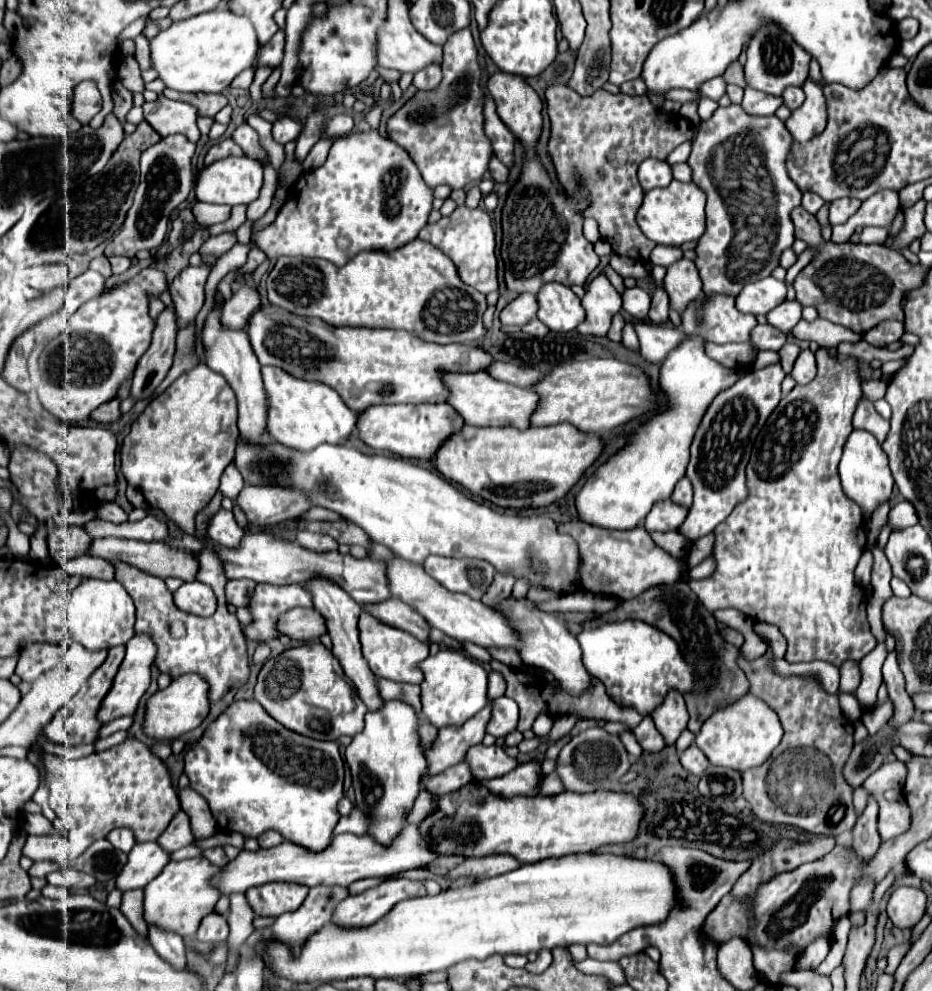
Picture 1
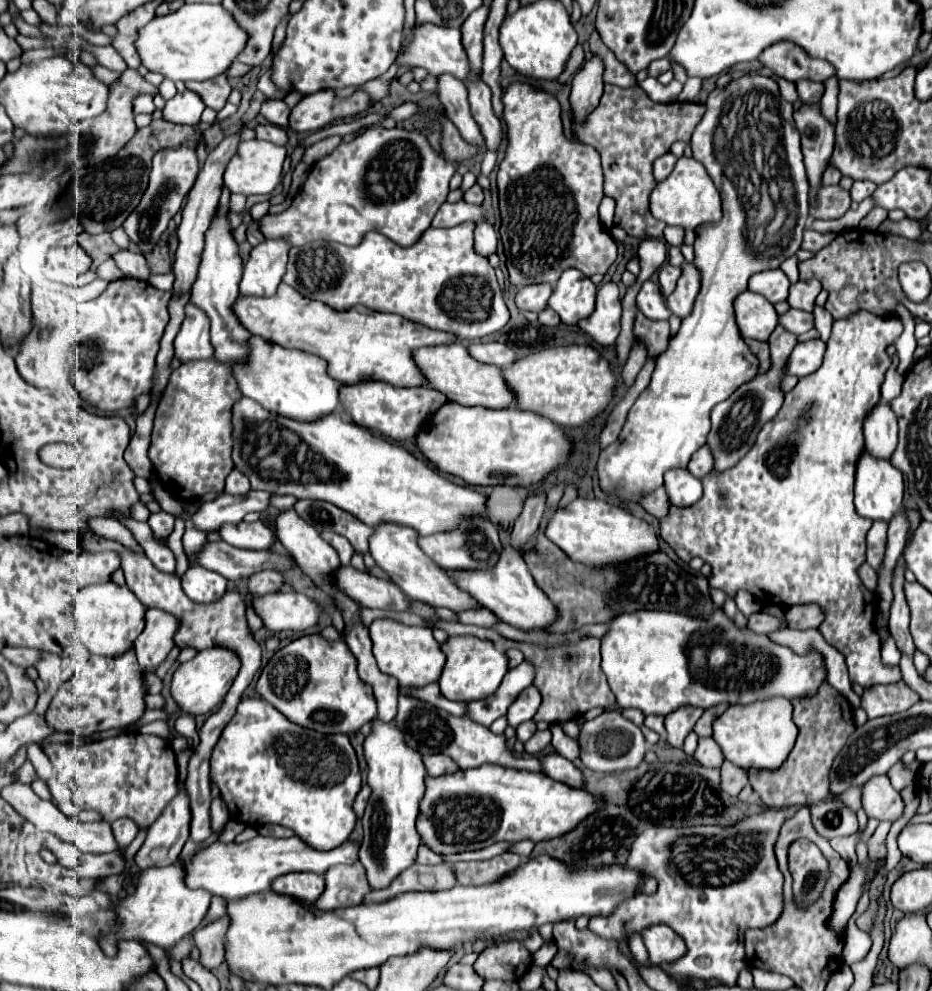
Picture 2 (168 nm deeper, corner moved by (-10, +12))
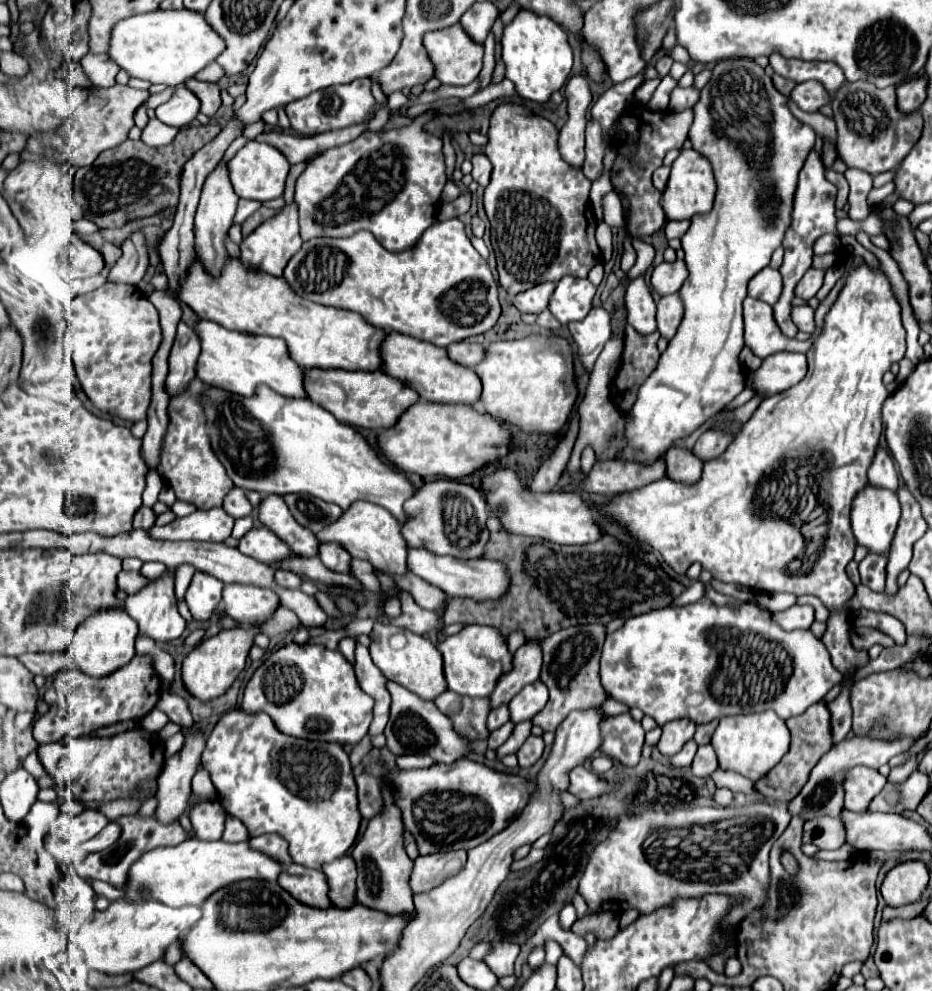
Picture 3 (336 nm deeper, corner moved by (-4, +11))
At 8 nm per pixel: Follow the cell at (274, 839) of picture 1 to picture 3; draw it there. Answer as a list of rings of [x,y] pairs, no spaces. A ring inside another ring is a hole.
[[[266,834],[266,836],[256,836],[250,838],[250,846],[254,850],[260,850],[284,864],[292,864],[292,858],[288,854],[288,844],[284,838],[280,838],[278,834]]]

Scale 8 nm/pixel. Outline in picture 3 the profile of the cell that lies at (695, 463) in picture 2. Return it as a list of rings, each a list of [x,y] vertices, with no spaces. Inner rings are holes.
[[[708,430],[708,432],[704,432],[704,434],[698,438],[698,442],[696,442],[696,446],[692,448],[692,452],[694,452],[702,462],[708,462],[708,460],[718,458],[718,456],[728,448],[728,444],[730,444],[730,438],[728,438],[726,434],[716,432],[716,430]]]

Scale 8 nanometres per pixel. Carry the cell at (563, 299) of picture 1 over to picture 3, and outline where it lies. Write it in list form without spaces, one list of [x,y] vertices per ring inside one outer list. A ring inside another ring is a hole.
[[[564,276],[550,298],[548,310],[560,324],[582,320],[592,308],[594,292],[596,288],[590,284],[590,280]]]

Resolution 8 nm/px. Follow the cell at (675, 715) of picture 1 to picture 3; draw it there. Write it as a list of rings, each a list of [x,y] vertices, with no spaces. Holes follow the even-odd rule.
[[[686,718],[672,720],[662,726],[662,738],[658,742],[658,750],[664,756],[674,756],[694,736],[694,732],[696,732],[696,724],[692,720]]]

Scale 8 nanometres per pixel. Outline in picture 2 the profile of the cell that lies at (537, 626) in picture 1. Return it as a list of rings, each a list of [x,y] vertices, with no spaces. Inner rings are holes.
[[[508,543],[502,547],[500,559],[494,567],[478,569],[478,571],[470,571],[470,569],[448,571],[446,569],[444,573],[448,573],[448,577],[456,583],[458,589],[466,591],[472,599],[476,599],[486,609],[490,609],[500,621],[510,623],[522,631],[530,631],[534,627],[546,627],[548,623],[554,623],[556,619],[556,607],[552,607],[552,601],[544,595],[544,591],[536,587],[522,555],[514,551]]]

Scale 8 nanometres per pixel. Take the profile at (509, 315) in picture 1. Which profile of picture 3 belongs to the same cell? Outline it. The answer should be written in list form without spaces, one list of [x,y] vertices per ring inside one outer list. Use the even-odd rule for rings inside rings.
[[[544,282],[544,284],[538,284],[518,296],[512,298],[512,304],[520,310],[520,312],[528,312],[528,314],[540,314],[542,310],[548,308],[546,300],[550,300],[552,292],[554,292],[556,284],[552,282]]]

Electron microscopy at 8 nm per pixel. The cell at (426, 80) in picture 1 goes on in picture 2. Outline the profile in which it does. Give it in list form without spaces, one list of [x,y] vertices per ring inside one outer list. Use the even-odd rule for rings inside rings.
[[[440,75],[438,79],[440,79],[438,97],[446,109],[446,117],[458,127],[464,141],[486,151],[486,143],[480,133],[480,127],[470,115],[468,93],[464,91],[464,83],[460,83],[458,79],[452,79],[452,75]]]

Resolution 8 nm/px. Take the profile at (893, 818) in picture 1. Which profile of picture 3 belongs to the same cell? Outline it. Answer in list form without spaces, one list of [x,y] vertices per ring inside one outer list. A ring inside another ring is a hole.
[[[856,766],[856,768],[848,770],[846,780],[844,780],[846,810],[866,812],[868,804],[872,802],[874,796],[880,794],[880,790],[886,786],[886,782],[888,780],[878,770],[872,770],[866,766]]]

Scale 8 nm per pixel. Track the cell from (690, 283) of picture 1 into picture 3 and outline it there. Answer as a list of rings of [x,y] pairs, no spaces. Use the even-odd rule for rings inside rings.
[[[678,292],[662,296],[658,300],[658,314],[656,314],[660,334],[670,340],[682,322],[682,314],[684,314],[684,308],[682,308],[682,298]]]

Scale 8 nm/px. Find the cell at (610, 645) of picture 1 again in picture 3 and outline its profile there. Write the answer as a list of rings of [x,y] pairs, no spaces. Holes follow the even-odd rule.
[[[702,598],[696,604],[688,604],[688,606],[680,606],[680,608],[660,608],[660,610],[654,610],[654,612],[646,612],[646,614],[628,618],[622,628],[618,628],[616,632],[606,636],[604,650],[602,650],[602,656],[600,656],[600,678],[602,678],[604,690],[610,698],[614,698],[614,700],[618,700],[618,702],[622,702],[630,708],[632,706],[640,708],[646,716],[652,716],[658,722],[658,726],[664,726],[666,722],[676,720],[676,718],[692,718],[696,724],[704,724],[704,722],[710,722],[714,718],[734,716],[734,714],[742,714],[742,712],[752,714],[752,712],[764,712],[764,710],[776,710],[776,714],[782,720],[788,720],[792,716],[798,716],[798,714],[806,712],[806,708],[814,702],[820,702],[834,684],[840,684],[838,670],[832,666],[828,650],[822,646],[822,640],[816,638],[810,630],[786,632],[770,620],[770,612],[762,612],[758,606],[744,604],[744,606],[740,606],[740,610],[732,610],[728,606],[716,606],[708,598]],[[760,632],[762,632],[762,666],[760,666]]]

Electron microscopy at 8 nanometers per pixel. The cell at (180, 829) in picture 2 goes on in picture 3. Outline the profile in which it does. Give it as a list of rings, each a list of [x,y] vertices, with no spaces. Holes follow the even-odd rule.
[[[190,734],[186,736],[186,746],[166,760],[166,766],[158,778],[158,806],[154,812],[160,824],[172,824],[184,814],[192,794],[190,780],[198,770],[204,744],[206,738],[202,734]]]

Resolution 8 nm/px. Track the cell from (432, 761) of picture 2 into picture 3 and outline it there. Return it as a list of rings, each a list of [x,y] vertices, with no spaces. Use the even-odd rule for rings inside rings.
[[[398,756],[396,766],[400,770],[416,770],[416,768],[430,768],[434,760],[430,756]]]

